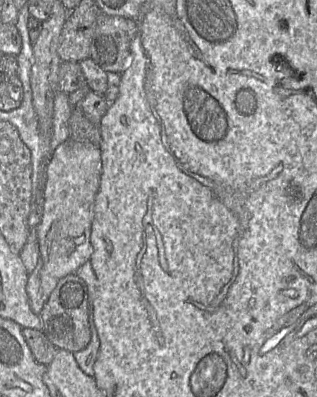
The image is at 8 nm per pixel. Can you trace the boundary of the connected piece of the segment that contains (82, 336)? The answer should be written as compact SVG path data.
M76 273L61 278L39 314L42 332L57 349L72 353L85 349L91 341L88 287Z

